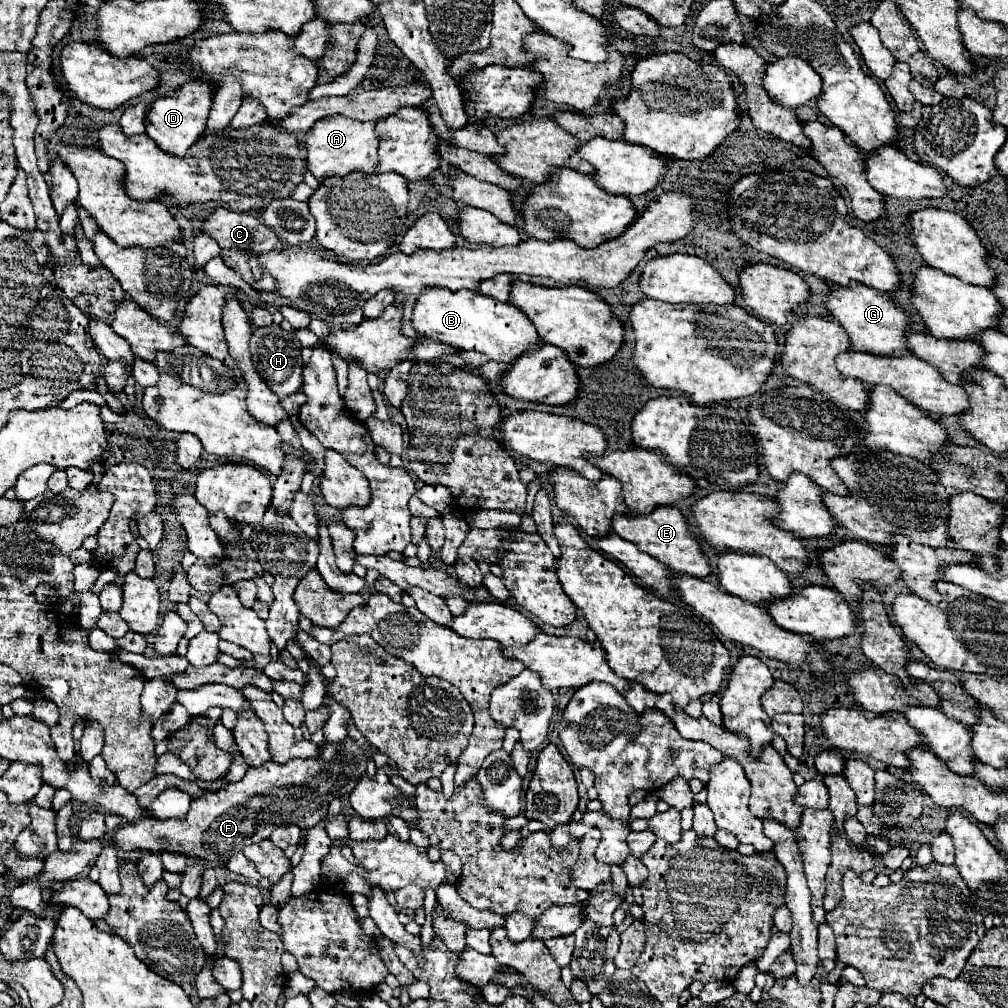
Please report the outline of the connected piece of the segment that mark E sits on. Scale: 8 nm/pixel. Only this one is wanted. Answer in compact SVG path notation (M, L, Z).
M656 507L648 515L638 515L638 513L616 513L612 519L612 529L618 533L622 539L636 543L636 547L648 555L652 555L656 561L664 563L676 573L686 573L692 577L706 577L710 575L710 563L702 553L700 539L698 535L688 527L686 517L676 509L676 507Z

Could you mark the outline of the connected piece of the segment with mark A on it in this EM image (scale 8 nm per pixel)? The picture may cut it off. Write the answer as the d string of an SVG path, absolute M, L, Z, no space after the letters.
M332 115L318 119L304 137L304 149L306 149L306 165L308 171L316 179L332 177L332 175L346 175L350 171L362 171L372 175L374 165L378 161L376 149L378 149L378 137L374 133L374 123L362 123L344 115Z

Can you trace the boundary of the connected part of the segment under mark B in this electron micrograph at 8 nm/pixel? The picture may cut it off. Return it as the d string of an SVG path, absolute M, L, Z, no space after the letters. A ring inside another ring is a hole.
M446 287L424 289L412 309L412 327L418 335L448 343L466 351L480 351L492 361L512 363L528 347L536 347L542 341L538 339L536 329L526 319L526 315L512 303L500 303L488 295L476 291L448 291Z

